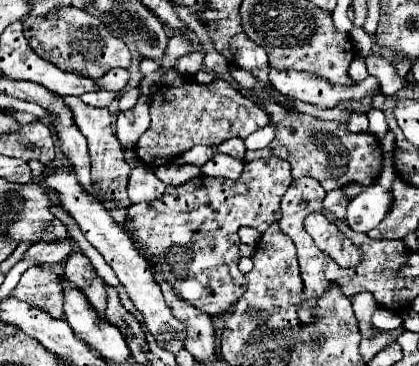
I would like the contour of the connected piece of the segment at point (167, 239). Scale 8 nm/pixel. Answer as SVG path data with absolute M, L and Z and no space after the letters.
M267 157L259 161L247 161L241 179L231 181L223 177L195 177L185 187L167 187L163 199L149 201L149 203L137 203L131 205L129 211L129 227L135 231L135 247L141 255L145 251L157 259L157 271L163 271L165 279L173 283L175 291L185 297L191 305L197 309L209 313L209 315L221 315L231 305L239 301L239 297L247 291L247 279L237 269L237 263L241 259L239 255L239 227L249 225L257 231L265 231L273 221L281 217L279 203L285 195L287 187L291 185L291 167L287 161L279 157Z

